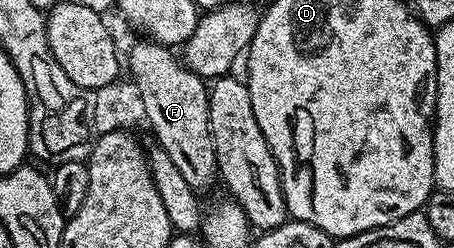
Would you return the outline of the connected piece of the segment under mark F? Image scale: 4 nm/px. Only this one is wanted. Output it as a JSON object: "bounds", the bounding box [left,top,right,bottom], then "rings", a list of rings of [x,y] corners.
{"bounds":[129,40,218,192],"rings":[[[140,40],[129,50],[129,70],[143,96],[144,121],[153,129],[156,145],[171,156],[190,187],[201,192],[218,177],[215,144],[209,127],[209,91],[206,79],[185,67],[172,49],[152,40]]]}

